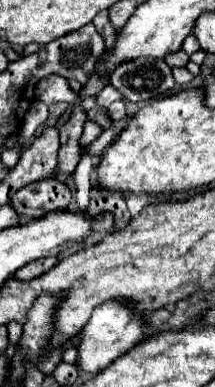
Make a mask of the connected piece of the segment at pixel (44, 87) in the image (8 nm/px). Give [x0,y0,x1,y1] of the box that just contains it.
[34,75,78,105]

